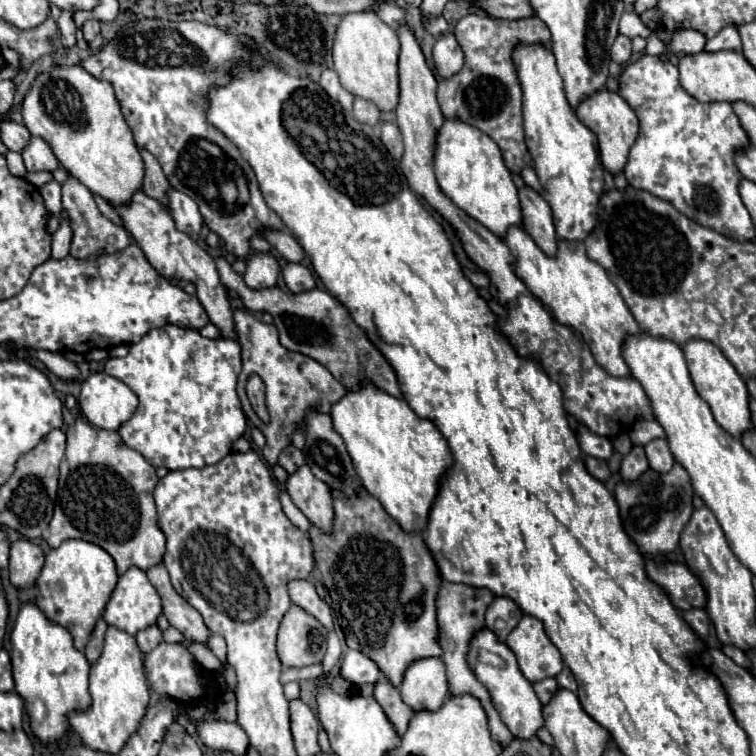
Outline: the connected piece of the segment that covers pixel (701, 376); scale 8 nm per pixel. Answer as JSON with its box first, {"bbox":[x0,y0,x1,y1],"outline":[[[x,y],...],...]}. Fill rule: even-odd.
{"bbox":[684,339,752,437],"outline":[[[692,339],[684,345],[684,357],[688,363],[688,371],[698,395],[710,405],[716,423],[728,431],[732,437],[742,437],[746,431],[752,429],[752,413],[748,403],[748,387],[744,379],[738,375],[734,365],[724,357],[724,353],[702,339]]]}

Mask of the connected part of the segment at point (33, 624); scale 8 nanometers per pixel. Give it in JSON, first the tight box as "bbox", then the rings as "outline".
{"bbox":[10,603,90,743],"outline":[[[32,603],[22,605],[10,635],[10,643],[16,693],[26,701],[32,735],[40,743],[54,743],[58,739],[64,739],[70,729],[66,727],[66,715],[70,715],[70,711],[86,711],[86,707],[90,707],[90,665],[84,653],[74,647],[66,627],[50,623],[44,613]]]}

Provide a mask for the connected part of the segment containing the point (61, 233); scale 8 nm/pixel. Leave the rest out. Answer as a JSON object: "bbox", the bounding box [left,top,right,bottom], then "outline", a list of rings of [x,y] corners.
{"bbox":[52,217,72,259],"outline":[[[62,217],[58,231],[52,235],[52,259],[64,259],[68,255],[72,241],[72,229],[68,225],[68,219]]]}

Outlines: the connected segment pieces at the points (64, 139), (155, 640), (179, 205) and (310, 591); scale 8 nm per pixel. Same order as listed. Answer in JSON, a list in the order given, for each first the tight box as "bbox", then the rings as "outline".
[{"bbox":[22,65,142,203],"outline":[[[80,65],[72,67],[54,67],[48,73],[40,73],[24,97],[22,103],[22,117],[24,125],[34,137],[42,137],[56,153],[62,167],[74,175],[82,185],[86,185],[92,193],[104,197],[108,203],[126,203],[134,191],[142,189],[142,155],[134,141],[132,129],[126,123],[118,99],[114,95],[114,89],[110,83],[94,79],[90,73],[86,73]]]},{"bbox":[136,625,164,653],"outline":[[[152,625],[144,631],[138,631],[136,641],[138,641],[138,647],[142,653],[150,653],[154,647],[158,647],[158,643],[164,641],[164,637],[162,637],[162,631],[158,629],[158,625]]]},{"bbox":[170,189,204,237],"outline":[[[172,189],[170,191],[170,213],[172,213],[172,219],[174,219],[176,227],[182,233],[198,237],[198,233],[202,231],[204,219],[198,211],[198,205],[188,195]]]},{"bbox":[288,581,332,629],"outline":[[[290,581],[288,583],[288,593],[292,603],[296,603],[298,607],[302,607],[306,613],[314,615],[326,629],[332,629],[332,611],[326,605],[326,601],[322,601],[314,589],[314,585],[310,581]]]}]

